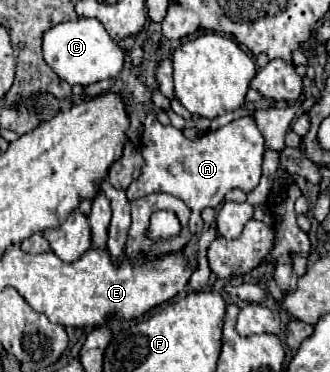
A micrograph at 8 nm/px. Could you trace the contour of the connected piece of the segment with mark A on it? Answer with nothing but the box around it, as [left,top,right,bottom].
[125,114,265,234]

